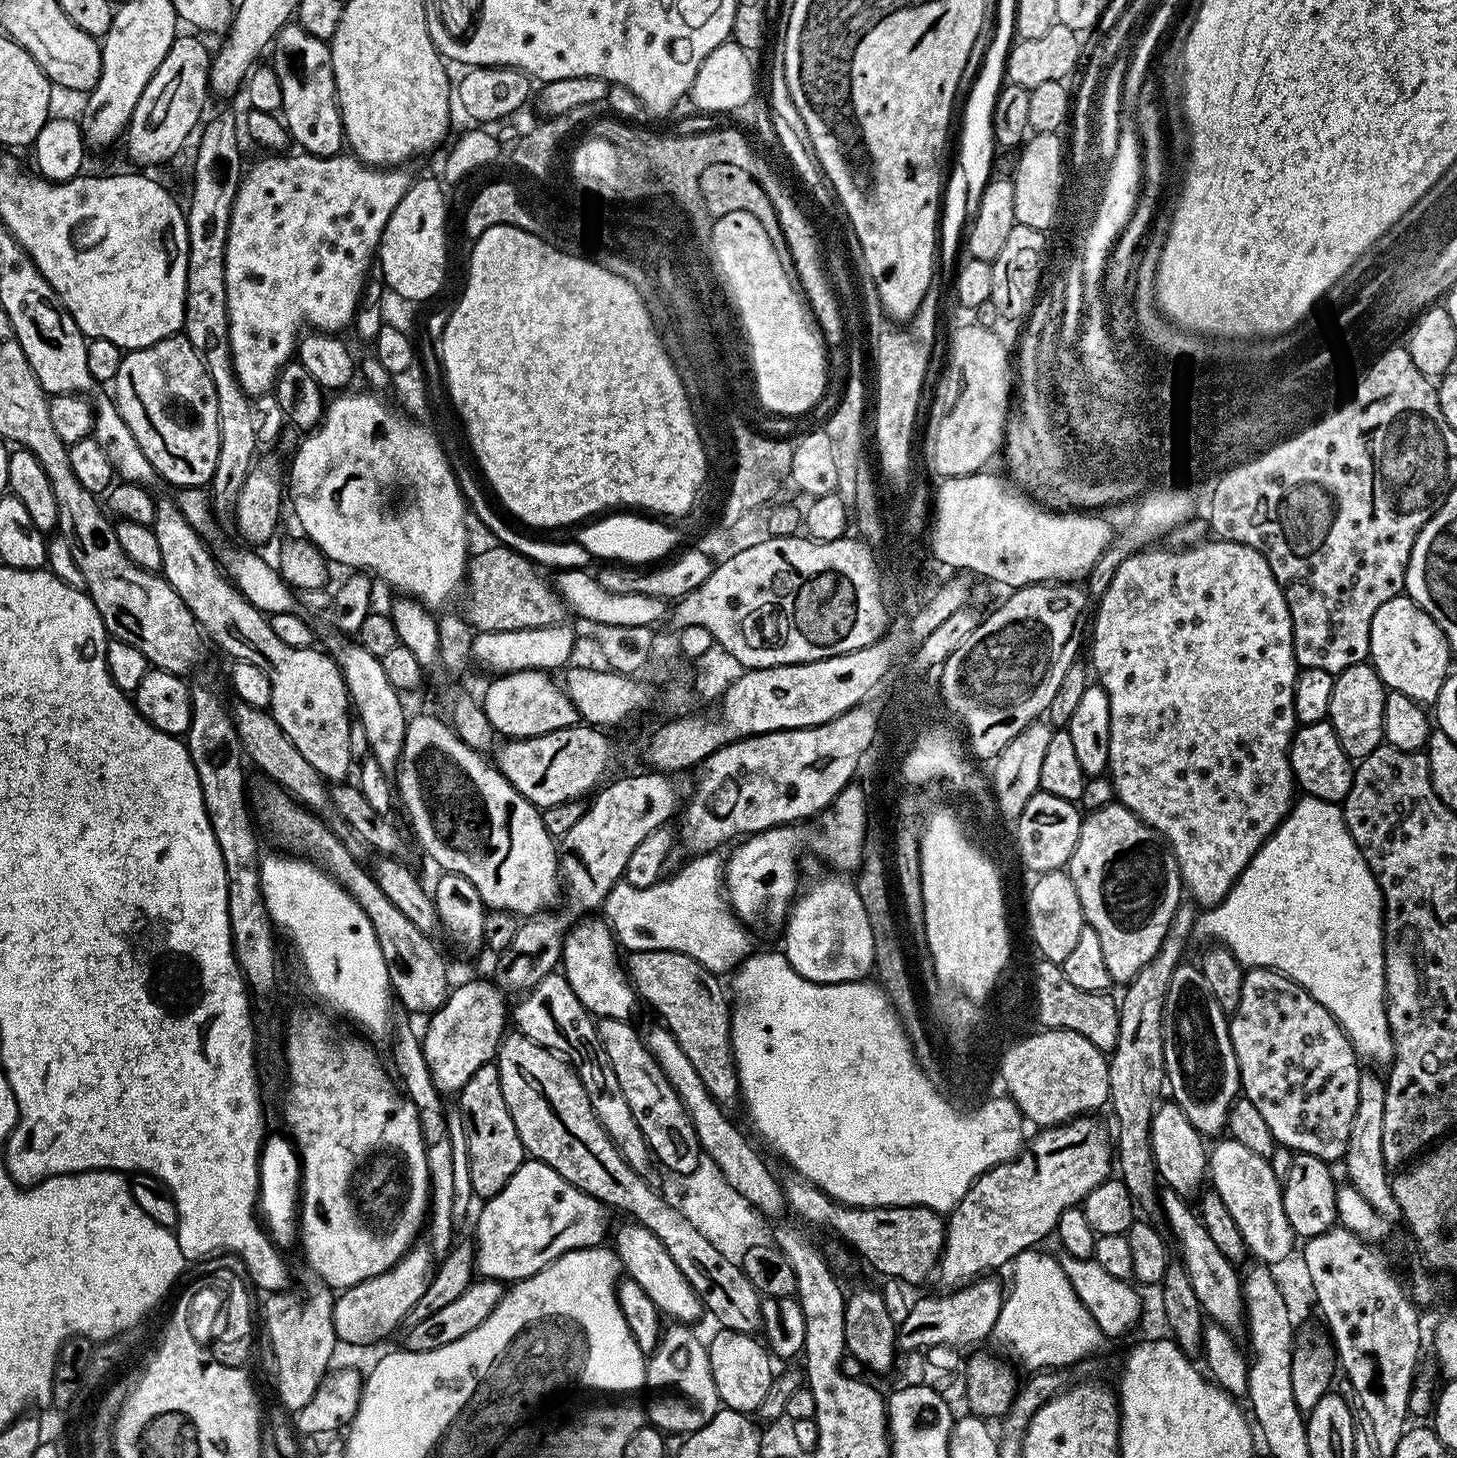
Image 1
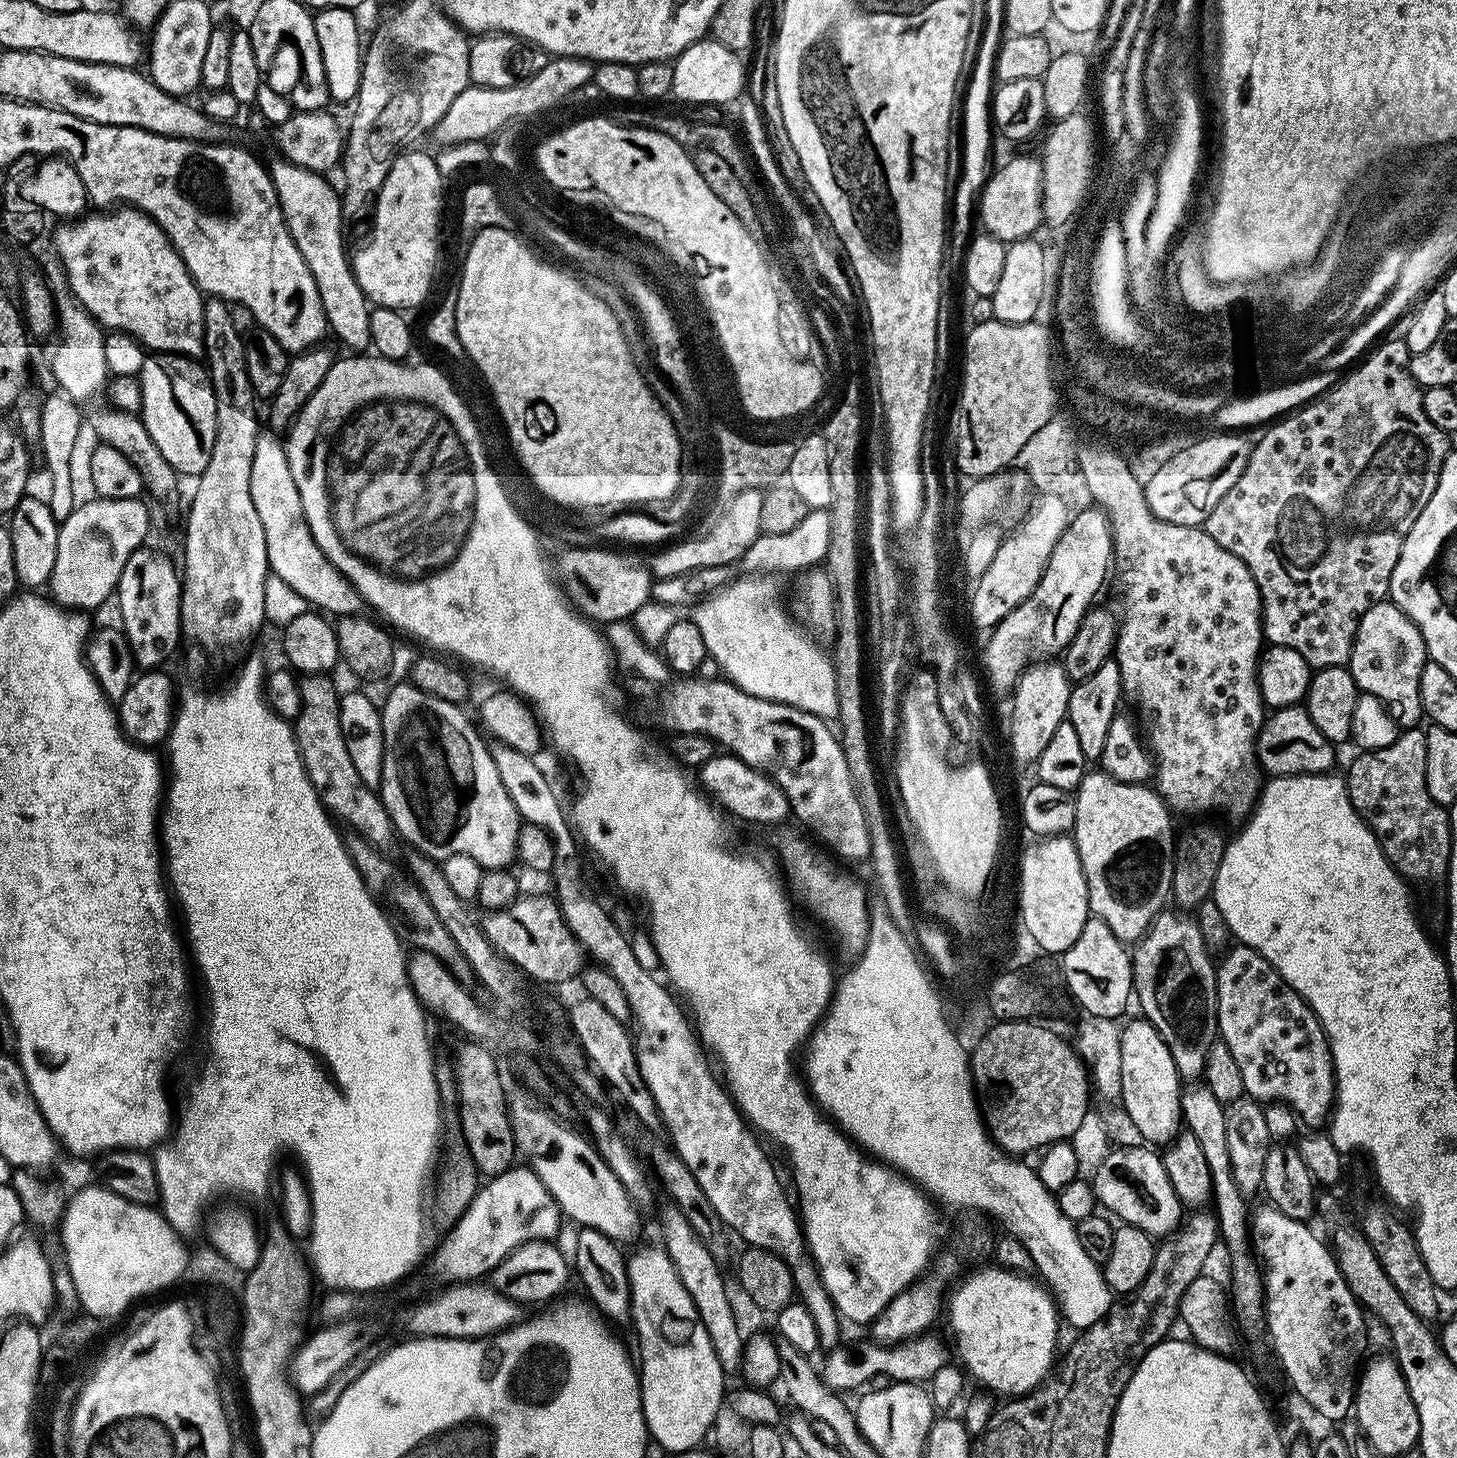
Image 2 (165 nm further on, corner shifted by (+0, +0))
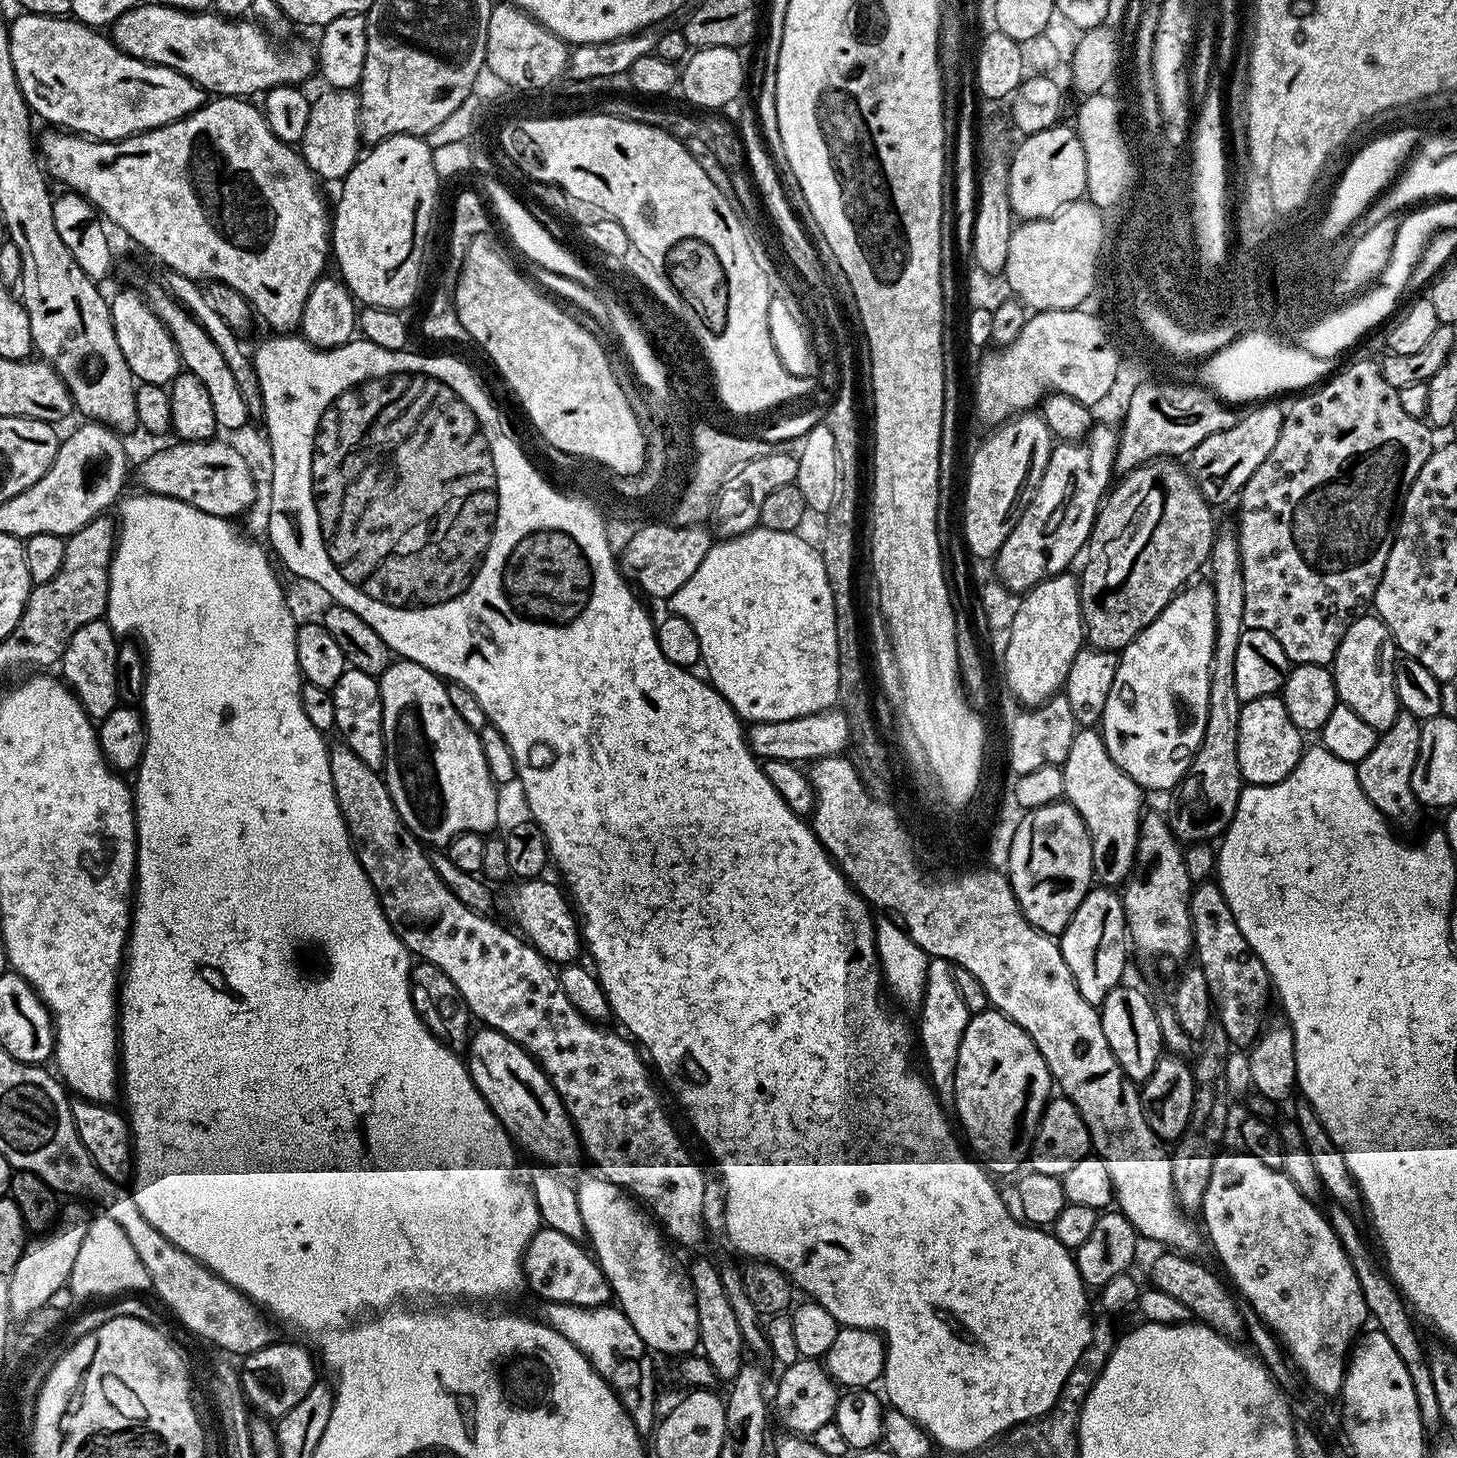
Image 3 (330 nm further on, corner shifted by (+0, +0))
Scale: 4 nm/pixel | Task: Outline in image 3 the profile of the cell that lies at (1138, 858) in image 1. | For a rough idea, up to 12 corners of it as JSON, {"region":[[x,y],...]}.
{"region":[[1077,731],[1064,796],[1092,843],[1095,879],[1136,863],[1145,793],[1104,737]]}

